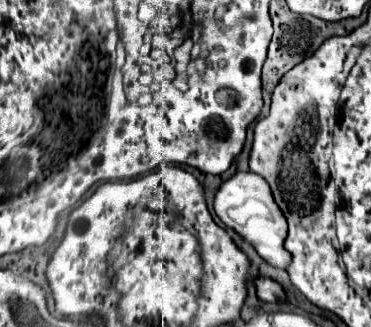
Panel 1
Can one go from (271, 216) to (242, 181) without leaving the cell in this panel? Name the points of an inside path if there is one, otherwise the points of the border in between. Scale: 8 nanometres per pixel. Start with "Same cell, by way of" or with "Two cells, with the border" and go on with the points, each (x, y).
Same cell, by way of (271, 206)

